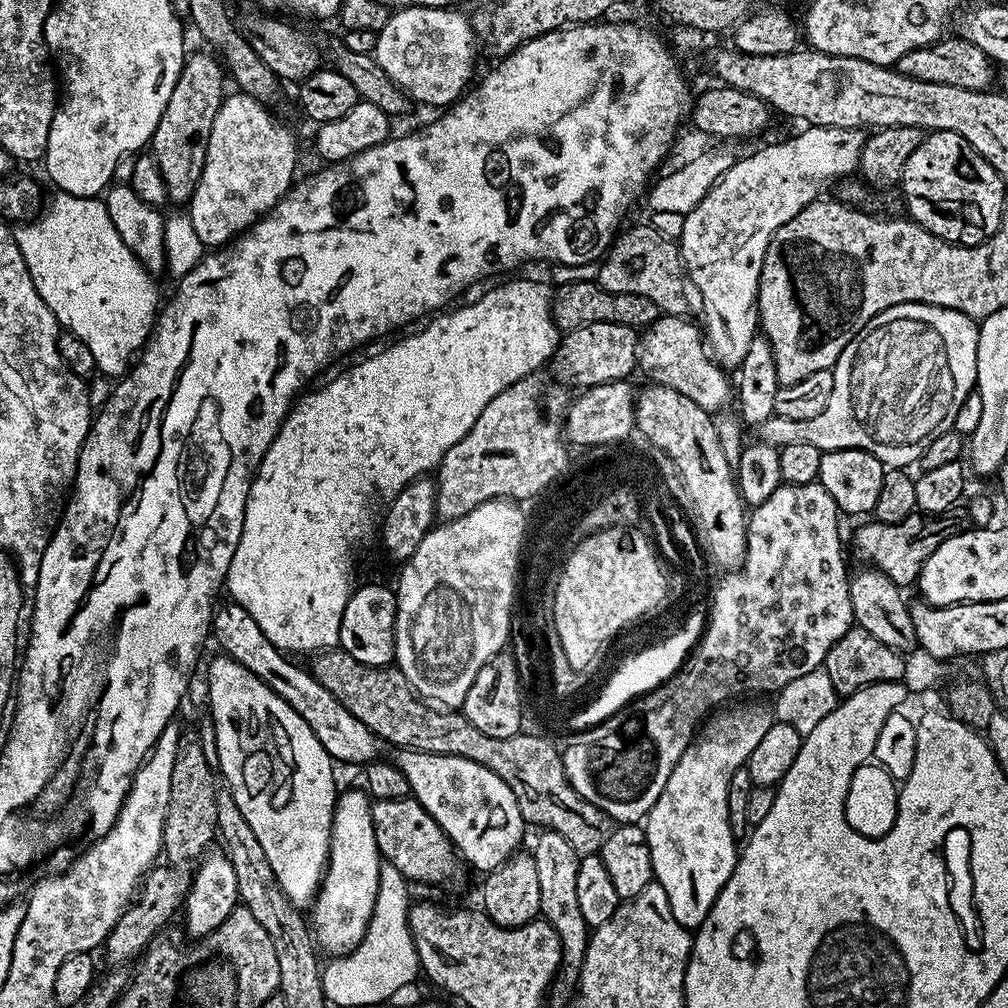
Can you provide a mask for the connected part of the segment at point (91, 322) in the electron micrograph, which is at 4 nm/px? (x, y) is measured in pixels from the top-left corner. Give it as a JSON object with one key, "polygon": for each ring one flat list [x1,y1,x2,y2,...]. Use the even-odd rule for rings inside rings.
{"polygon":[[57,191,55,195,52,205,48,209,46,209,47,207,43,209,42,215,44,214,44,217,41,218,40,224,24,222,15,229,14,235,18,242,18,250,22,250,22,258,30,270,30,278,34,282,42,302,46,302,48,309,56,315,56,323,60,325,63,331,72,332,78,338,82,338,82,342,86,342,86,346,90,346,90,354,94,354,94,362,101,373,105,372,108,376,116,376,115,378,123,377,129,371,134,357,148,343,148,337,151,336,152,329,158,319,158,305,161,300,159,294,156,293,156,284,152,281,155,280,153,273,146,271,140,260,134,258,134,254,126,246,126,242,122,242,118,230,114,230,114,222,110,222,110,214,106,210,103,199,71,196,61,191]]}

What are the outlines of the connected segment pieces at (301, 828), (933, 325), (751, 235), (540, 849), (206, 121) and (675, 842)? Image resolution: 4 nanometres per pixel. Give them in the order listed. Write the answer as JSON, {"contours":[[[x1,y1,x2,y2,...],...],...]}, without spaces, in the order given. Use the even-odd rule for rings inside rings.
{"contours":[[[220,654,208,668,208,704,212,707,210,719,216,728,215,763,219,775,232,791,234,802,238,802,242,818,250,822,250,830,254,830,254,838,258,838,258,846,262,846,262,854,266,854,274,878,278,878,278,886,282,886,294,907,307,909,315,901,328,867,328,847,338,795,336,776,332,773,334,761,322,742,314,738,314,730,302,722,286,701,227,654]],[[899,304,893,308,882,310,849,342,846,350,842,350,842,354,836,359,836,366,832,369,834,390,830,390,830,402,826,402,826,410,822,410,822,414,818,414,818,418,813,420,787,420,778,415,771,416,767,422,759,425,759,439,763,443,777,446,783,446,794,440,805,440,815,448,819,448,821,453,846,450,847,448,861,448,877,456,888,468,907,469,908,464,915,465,919,461,922,450,926,450,926,446,930,446,930,442,934,442,934,438,938,438,938,434,953,431,952,423,954,418,958,418,958,406,962,406,964,399,974,391,976,386,975,363,978,359,978,336,977,321,958,310,939,308,933,304]],[[824,125,816,127,808,126,803,129,797,136,792,136,789,140,780,140,777,144,768,144,765,148,760,148,757,152,752,152,749,156,744,156,735,161,734,164,726,170,724,176,720,177,715,185,706,193,705,197,687,215,683,217,684,225,680,228,680,240,678,239,678,247,680,250,680,258,686,273,686,280,689,285,696,287,696,292,700,295,700,316,704,319,702,323,702,335,704,343,712,357,721,368,725,370,739,369,742,358,746,358,746,350,750,350,750,342,758,335,758,309,756,307,756,299,758,298,758,290,760,289,760,275,762,274,762,262,766,250,770,246,770,238,779,230,786,222,790,222,790,218,794,218,803,210,805,206,812,203,821,195,820,192,827,186,831,180,836,180,839,176,848,176,851,172,857,171,860,154,864,149,865,133,859,128,827,128]],[[545,829,541,831,532,849,532,855,535,858,537,867,538,886,541,887,541,901,539,908,541,917,548,924,554,926,558,934,560,947,563,950,560,970,557,973,556,980,549,991,548,1000,551,1004,566,1003,571,994,574,994,574,983,579,981,581,964,585,958,585,950,588,945,590,929,582,917,582,910,579,909,578,903,578,866,580,865,580,856,574,850,566,838,560,834]],[[211,51,208,52,196,52,193,56,191,53,185,59,178,74,178,82,174,82,170,102,166,102,166,110,162,110,162,118,150,141,150,155,158,162,162,182,166,182,166,194,173,205,184,206,192,199,199,179,202,178,215,115,226,97,225,69,221,61]],[[740,704,737,708,732,707,721,707,703,721,702,727,682,754,682,758,678,758,670,778,666,778,666,787,662,794,658,794,658,802,654,802,646,817,655,883,660,884,662,890,666,890,666,898,670,898,670,910,674,910,674,918,678,918,681,926,689,930,700,927,706,914,710,914,718,894,726,886,730,874,734,874,738,840,732,835,726,806,730,778,734,778,739,768,747,765,750,750,758,746,759,740,774,723,774,712,771,707,763,708,760,704]]]}

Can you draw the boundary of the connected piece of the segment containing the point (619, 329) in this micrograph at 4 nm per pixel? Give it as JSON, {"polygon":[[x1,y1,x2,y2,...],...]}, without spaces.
{"polygon":[[590,322,590,326,575,328,573,332,564,332,562,339,550,359,551,375,557,384,613,384,615,380,628,380,631,372,638,368,636,345,637,329,630,326,618,326,614,322]]}

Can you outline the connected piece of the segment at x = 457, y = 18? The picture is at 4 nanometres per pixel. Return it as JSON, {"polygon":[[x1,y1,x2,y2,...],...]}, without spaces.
{"polygon":[[455,7,401,8,389,15,386,26,382,26,376,37,374,55,378,66,382,66,390,79,415,103,417,100,420,104,448,106,459,100,469,87,478,41,471,19,456,11]]}

